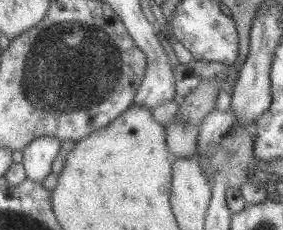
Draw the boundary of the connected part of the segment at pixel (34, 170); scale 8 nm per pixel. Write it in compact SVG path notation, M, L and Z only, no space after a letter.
M43 135L25 145L21 165L26 178L41 183L51 172L51 163L63 146L63 142L53 135Z

